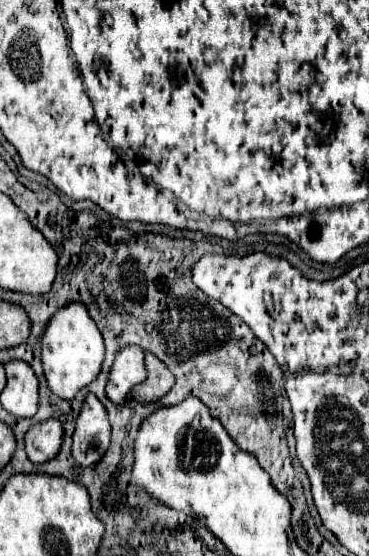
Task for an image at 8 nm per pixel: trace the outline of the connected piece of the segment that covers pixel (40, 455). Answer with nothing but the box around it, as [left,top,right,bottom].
[24,419,62,463]

